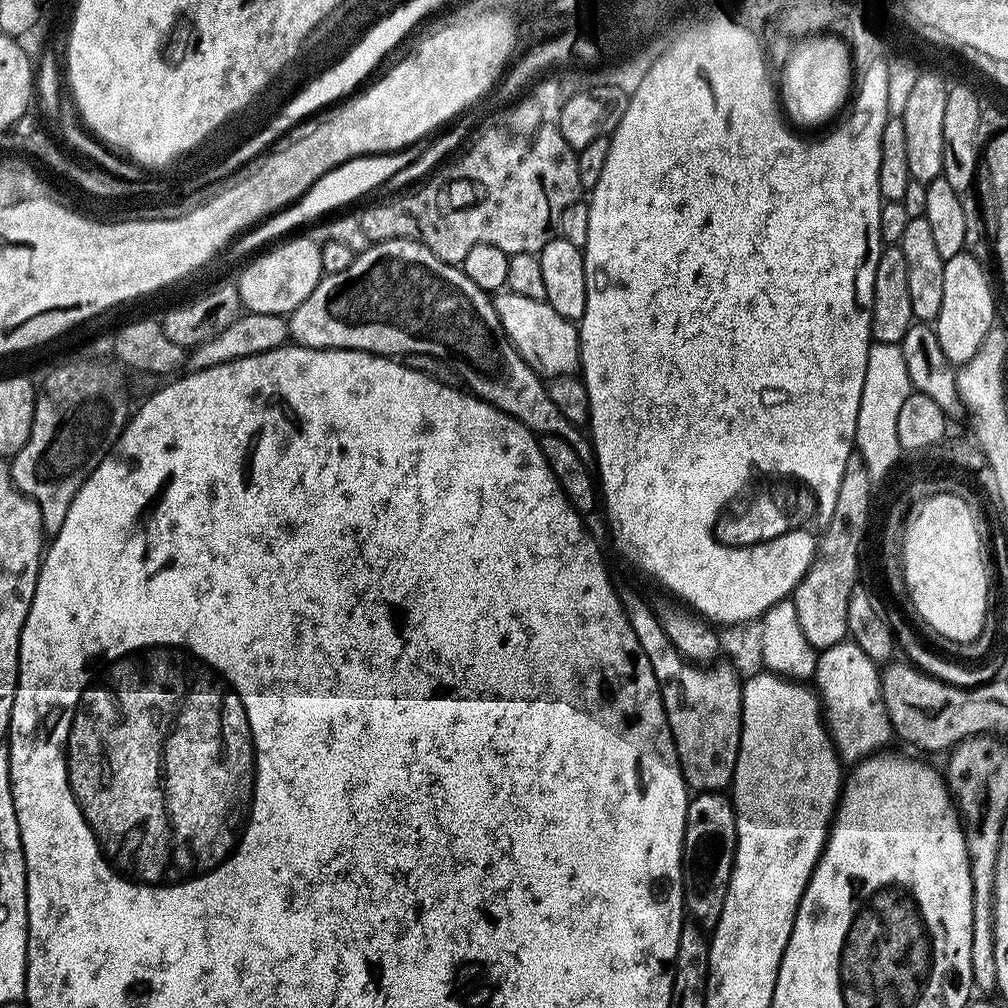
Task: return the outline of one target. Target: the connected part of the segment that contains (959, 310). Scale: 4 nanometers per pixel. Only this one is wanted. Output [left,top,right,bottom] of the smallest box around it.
[934,251,996,366]

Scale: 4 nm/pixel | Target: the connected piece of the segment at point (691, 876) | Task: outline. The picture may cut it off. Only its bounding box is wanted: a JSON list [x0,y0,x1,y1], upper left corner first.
[684,791,736,929]

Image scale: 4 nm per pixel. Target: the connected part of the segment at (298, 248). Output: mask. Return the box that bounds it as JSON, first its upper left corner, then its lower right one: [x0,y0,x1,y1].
[238,236,324,316]

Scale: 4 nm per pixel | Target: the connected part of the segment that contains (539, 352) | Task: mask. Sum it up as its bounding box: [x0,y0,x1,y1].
[494,290,580,377]

